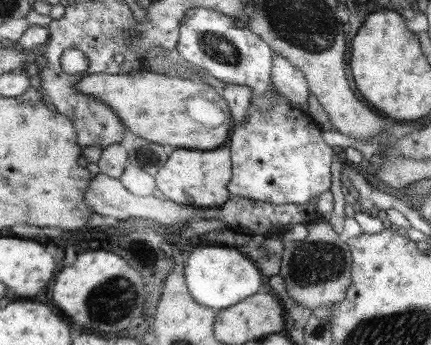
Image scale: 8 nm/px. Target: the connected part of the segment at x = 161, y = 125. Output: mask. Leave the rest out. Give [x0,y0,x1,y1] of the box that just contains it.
[74,71,231,150]

